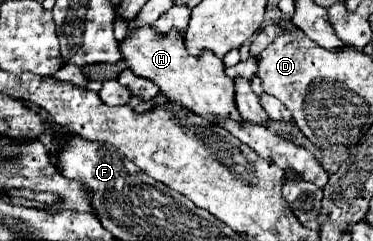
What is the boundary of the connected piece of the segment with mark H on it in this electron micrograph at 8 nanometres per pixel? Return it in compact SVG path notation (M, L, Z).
M151 25L129 29L127 37L121 41L119 51L127 69L139 77L155 81L155 85L175 103L187 107L189 111L203 115L207 121L217 123L219 117L229 117L239 121L239 111L235 109L235 89L233 79L225 75L225 65L211 51L201 51L199 55L189 55L181 35L173 29L167 35L157 33Z

